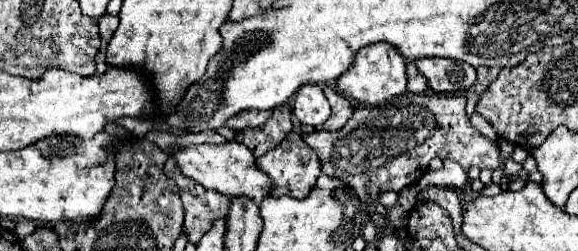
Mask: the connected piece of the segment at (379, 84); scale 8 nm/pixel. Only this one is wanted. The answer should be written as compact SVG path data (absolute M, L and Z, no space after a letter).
M378 42L374 46L366 46L364 50L360 50L356 54L356 60L350 66L350 70L338 78L338 88L344 94L356 98L362 104L372 104L372 106L404 94L406 86L408 86L406 58L398 50L392 50L392 46L388 46L384 42Z

